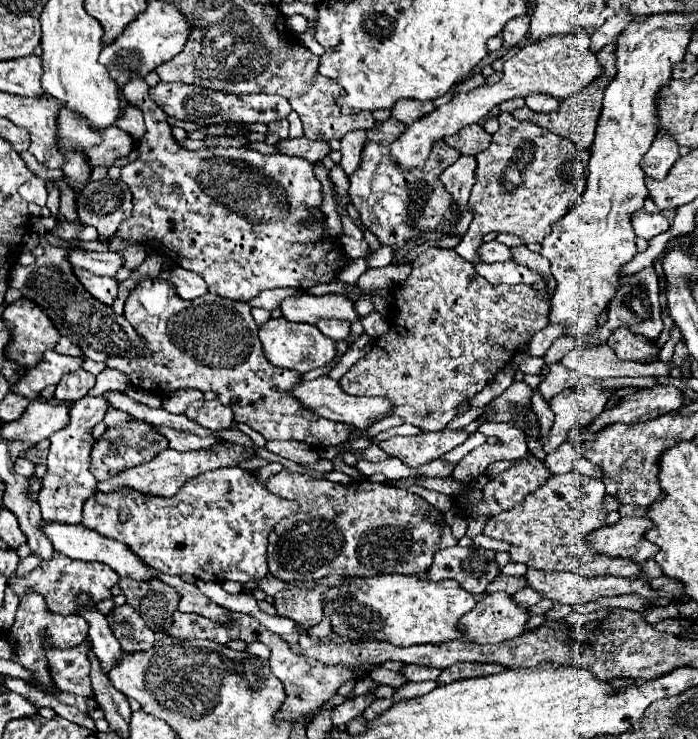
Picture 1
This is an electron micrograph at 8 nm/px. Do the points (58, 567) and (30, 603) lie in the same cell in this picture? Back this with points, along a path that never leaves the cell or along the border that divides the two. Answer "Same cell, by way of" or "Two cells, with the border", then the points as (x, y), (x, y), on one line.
Two cells, with the border (20, 599), (22, 595), (26, 594), (26, 591), (34, 590), (42, 594), (42, 597), (45, 597), (49, 610), (64, 615), (78, 613)

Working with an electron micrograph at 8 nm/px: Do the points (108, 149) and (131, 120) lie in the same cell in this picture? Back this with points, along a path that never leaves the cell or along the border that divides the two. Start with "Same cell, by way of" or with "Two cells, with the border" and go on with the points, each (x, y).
Two cells, with the border (115, 125), (117, 126), (117, 128), (124, 130), (126, 133), (132, 134), (133, 138), (136, 138), (137, 142)

